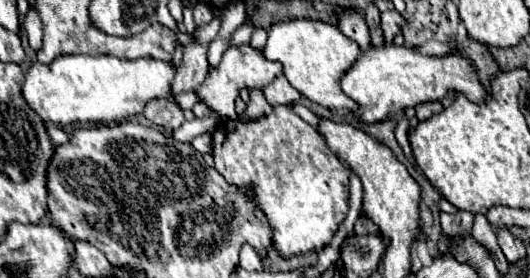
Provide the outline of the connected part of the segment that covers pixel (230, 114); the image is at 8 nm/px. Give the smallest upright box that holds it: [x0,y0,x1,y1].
[194,45,282,119]

